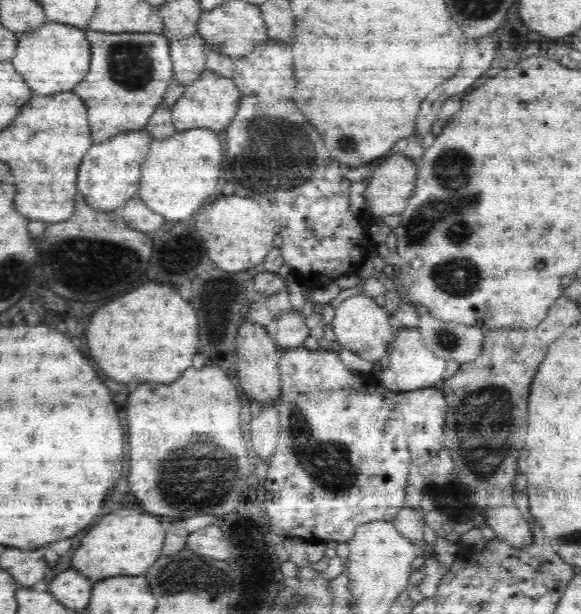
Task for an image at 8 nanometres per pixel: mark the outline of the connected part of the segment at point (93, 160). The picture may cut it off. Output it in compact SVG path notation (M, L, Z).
M145 129L126 131L109 138L106 142L94 144L88 150L86 158L82 160L82 166L78 168L78 192L94 210L116 210L118 206L126 204L132 196L138 194L140 170L136 168L142 166L144 156L150 150L151 141L150 133Z

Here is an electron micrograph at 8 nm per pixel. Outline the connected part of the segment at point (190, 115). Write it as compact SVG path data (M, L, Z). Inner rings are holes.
M204 71L194 82L190 83L182 97L172 106L172 122L178 131L194 128L206 128L218 133L230 126L236 116L238 102L242 98L240 90L232 78Z

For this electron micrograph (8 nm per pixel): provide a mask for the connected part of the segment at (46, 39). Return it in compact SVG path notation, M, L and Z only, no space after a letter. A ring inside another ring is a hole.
M49 21L15 34L17 47L10 61L33 95L68 92L86 78L90 68L90 43L86 39L86 29Z

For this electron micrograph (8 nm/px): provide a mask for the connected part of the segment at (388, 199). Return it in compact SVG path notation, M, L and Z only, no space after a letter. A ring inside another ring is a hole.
M403 153L388 154L368 177L366 208L376 219L400 214L413 196L416 180L417 162Z

